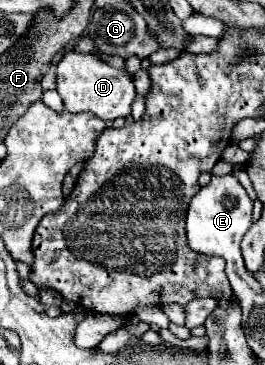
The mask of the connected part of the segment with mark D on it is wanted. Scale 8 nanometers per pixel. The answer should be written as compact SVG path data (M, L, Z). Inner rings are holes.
M74 51L66 53L56 67L56 89L64 101L64 109L70 113L92 111L104 121L128 117L136 95L132 77L126 69L110 65L102 55L78 55Z

